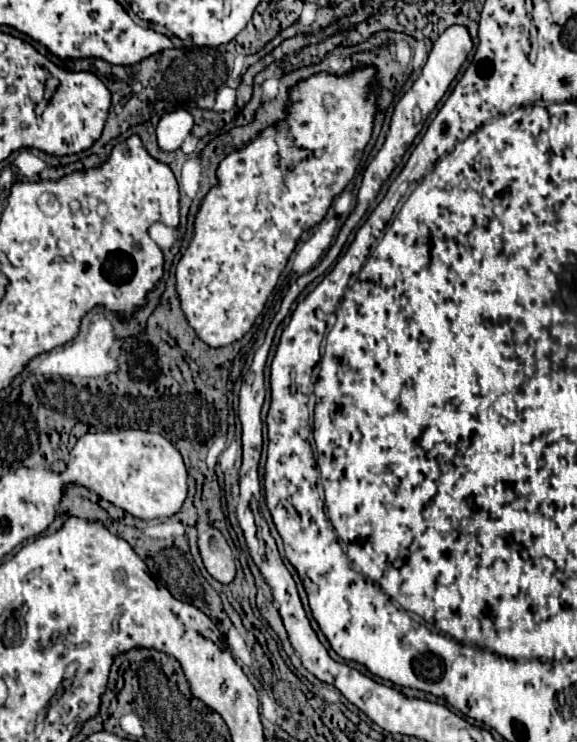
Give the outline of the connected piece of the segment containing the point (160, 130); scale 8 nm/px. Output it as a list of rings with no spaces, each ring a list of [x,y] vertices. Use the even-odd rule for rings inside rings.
[[[174,110],[160,118],[156,134],[160,140],[160,148],[166,152],[176,152],[188,134],[192,134],[194,118],[186,110]]]

